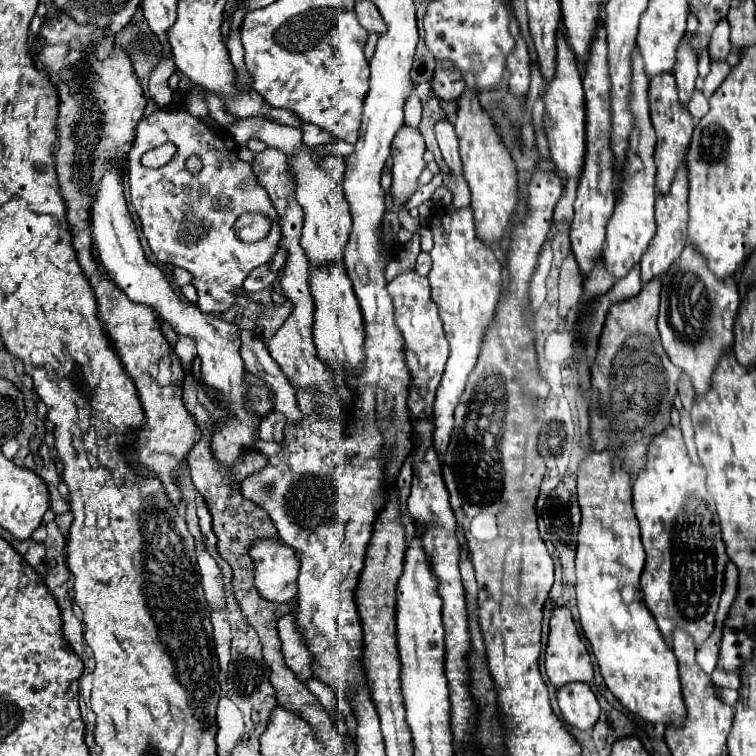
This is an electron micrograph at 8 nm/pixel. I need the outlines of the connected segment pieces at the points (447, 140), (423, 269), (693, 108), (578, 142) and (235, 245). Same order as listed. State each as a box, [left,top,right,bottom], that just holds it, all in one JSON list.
[[435,119,461,175],[415,252,432,276],[687,91,709,119],[541,27,585,177],[127,111,279,313]]

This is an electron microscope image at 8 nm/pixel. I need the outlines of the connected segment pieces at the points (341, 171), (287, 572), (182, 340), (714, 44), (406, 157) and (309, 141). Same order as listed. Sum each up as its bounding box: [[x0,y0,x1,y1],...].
[[321,155,345,183],[249,539,299,605],[175,337,197,369],[709,19,731,61],[391,125,425,203],[303,125,337,147]]

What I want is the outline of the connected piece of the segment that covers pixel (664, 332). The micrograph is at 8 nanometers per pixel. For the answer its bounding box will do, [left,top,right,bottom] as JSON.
[657,245,741,395]

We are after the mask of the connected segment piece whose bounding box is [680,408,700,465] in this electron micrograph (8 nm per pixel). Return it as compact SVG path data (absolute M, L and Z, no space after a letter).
M682 408L680 411L680 427L687 447L688 455L693 463L699 465L700 459L694 442L694 430L688 412Z

